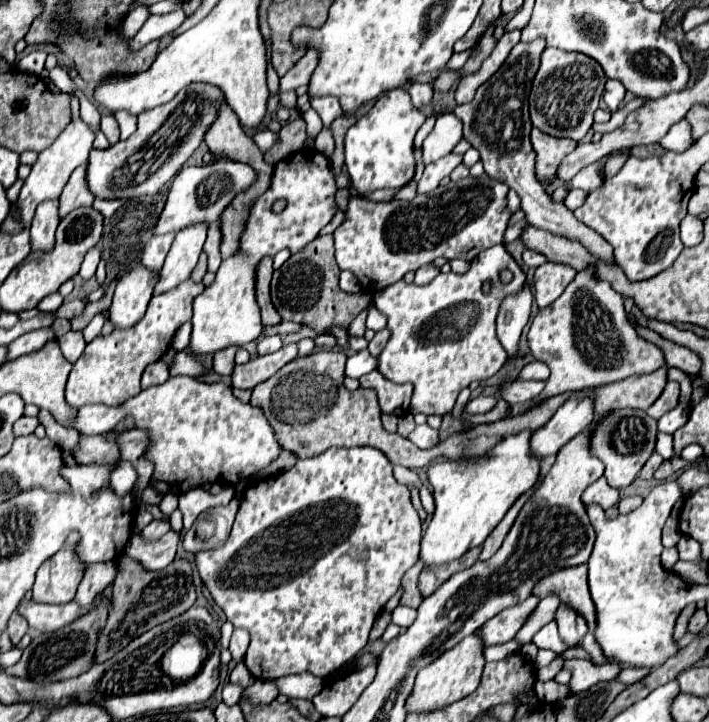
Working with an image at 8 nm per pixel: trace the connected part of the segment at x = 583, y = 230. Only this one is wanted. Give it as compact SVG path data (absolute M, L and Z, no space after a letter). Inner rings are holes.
M535 39L529 43L519 41L511 49L511 53L509 53L507 61L501 65L501 69L491 77L493 81L487 81L485 85L481 85L475 99L467 105L457 105L453 113L463 123L463 139L467 139L471 143L471 147L475 147L481 153L485 173L497 181L503 181L505 185L509 185L511 189L515 189L519 193L521 209L525 211L529 225L563 235L573 241L579 241L581 245L591 249L591 253L595 257L599 257L603 261L611 261L613 259L611 245L599 233L595 233L593 229L589 229L587 225L577 221L573 211L569 211L563 203L551 201L551 197L545 193L543 185L539 185L539 181L535 179L535 151L531 149L531 141L529 141L531 119L529 119L527 97L531 91L531 81L539 69L539 57L541 57L543 49L545 49L543 39ZM501 77L505 77L505 87L509 87L505 91L505 103L497 101L495 79L501 79Z

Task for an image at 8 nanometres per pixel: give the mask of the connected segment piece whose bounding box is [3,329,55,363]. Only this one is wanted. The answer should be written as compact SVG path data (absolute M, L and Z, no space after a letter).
M37 329L37 331L31 331L31 333L25 333L21 335L19 339L15 339L13 343L9 343L7 347L7 357L3 363L15 359L15 357L21 357L21 355L27 355L27 353L33 353L33 351L39 351L43 349L43 345L47 341L53 341L55 339L55 333L53 329Z

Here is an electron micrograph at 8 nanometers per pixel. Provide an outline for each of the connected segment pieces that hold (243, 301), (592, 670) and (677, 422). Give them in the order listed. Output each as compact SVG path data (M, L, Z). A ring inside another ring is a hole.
M305 147L295 155L275 163L269 189L251 203L239 251L223 259L215 281L193 301L193 335L189 347L197 355L215 353L231 345L241 347L261 335L263 325L255 299L255 273L259 261L263 257L273 257L283 249L289 249L291 255L295 255L307 243L311 243L337 213L335 193L337 185L331 173L329 157L319 153L315 147ZM279 197L287 201L287 207L283 213L273 213L271 205Z
M571 659L565 661L565 667L573 671L571 677L571 695L599 683L599 681L609 681L615 679L621 673L621 665L617 663L607 663L607 665L593 665L591 661L585 659Z
M677 407L677 409L669 411L665 417L659 419L659 431L661 431L661 433L669 433L669 435L673 435L679 427L683 427L683 425L687 423L689 413L691 413L691 407L689 407L689 409L681 409L681 407Z

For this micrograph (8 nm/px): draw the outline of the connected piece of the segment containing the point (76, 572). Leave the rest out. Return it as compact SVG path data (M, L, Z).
M71 533L65 545L47 559L35 573L33 601L37 603L69 603L75 597L77 585L83 579L87 563L77 555L79 537Z

